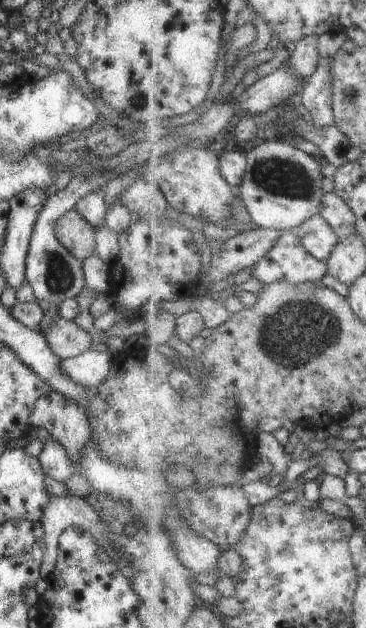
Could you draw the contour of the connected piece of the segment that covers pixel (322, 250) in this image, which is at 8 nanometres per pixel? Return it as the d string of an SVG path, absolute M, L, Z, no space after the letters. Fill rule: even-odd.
M320 214L307 219L291 232L302 240L307 252L326 263L332 248L335 248L338 241L337 233Z

